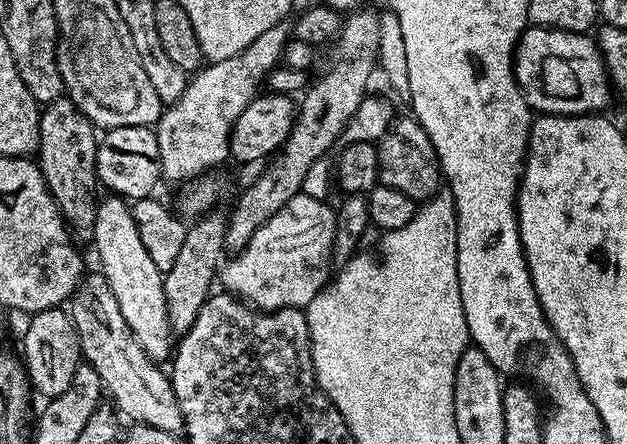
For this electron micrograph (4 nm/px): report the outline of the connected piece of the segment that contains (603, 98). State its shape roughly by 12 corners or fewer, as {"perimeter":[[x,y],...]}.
{"perimeter":[[526,26],[513,72],[534,112],[601,113],[592,34]]}

